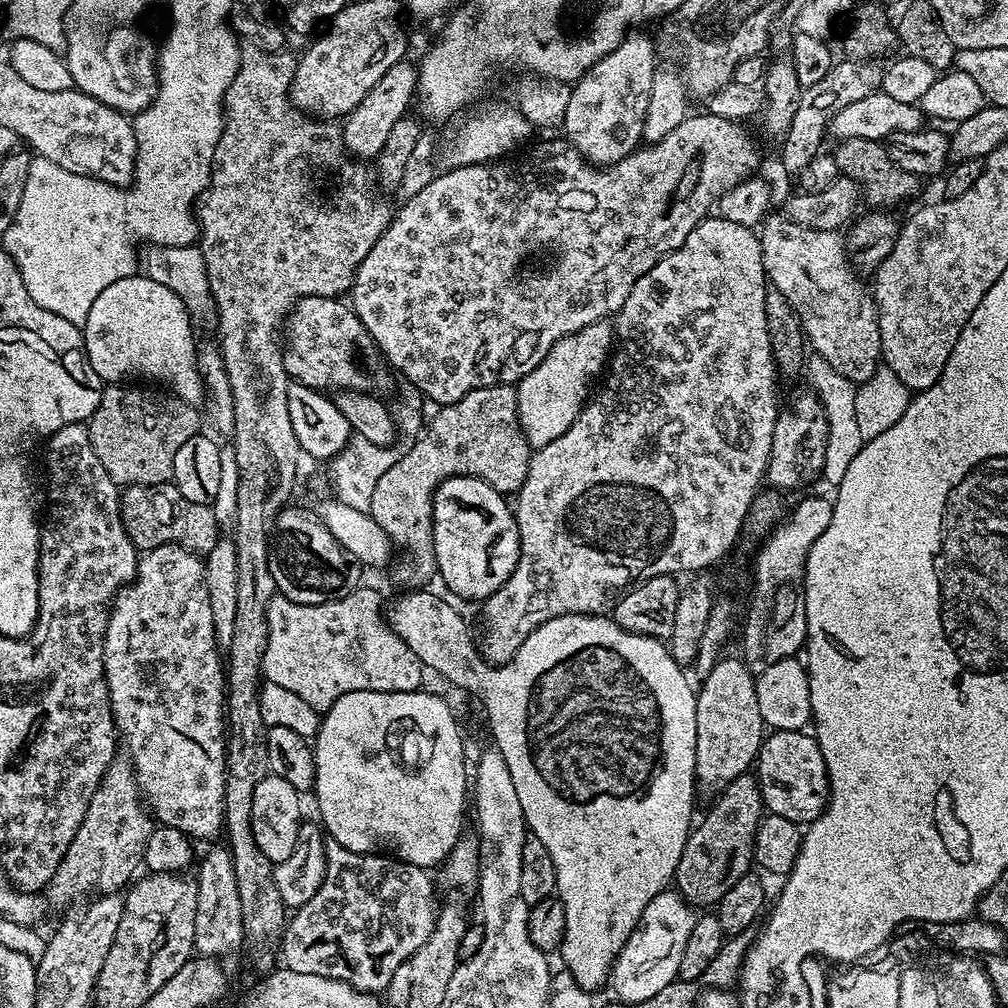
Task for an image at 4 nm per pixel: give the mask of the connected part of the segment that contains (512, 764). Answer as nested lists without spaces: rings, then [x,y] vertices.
[[[408,590],[404,597],[397,602],[392,608],[392,616],[390,612],[390,623],[396,632],[399,633],[401,638],[410,646],[410,650],[414,650],[414,654],[420,660],[420,663],[424,665],[425,669],[432,670],[435,666],[436,660],[444,660],[444,676],[452,684],[461,684],[464,688],[469,688],[472,692],[481,692],[484,695],[484,712],[488,715],[488,724],[492,727],[492,740],[494,743],[495,751],[502,754],[502,758],[506,762],[506,766],[510,770],[510,778],[514,778],[514,790],[518,790],[518,802],[522,802],[522,810],[524,811],[524,823],[527,831],[533,836],[537,836],[541,840],[543,846],[550,854],[550,858],[553,860],[554,870],[556,871],[556,890],[555,895],[564,903],[564,913],[566,914],[566,926],[564,927],[564,940],[560,943],[558,949],[558,956],[564,959],[562,962],[563,967],[568,970],[569,974],[573,976],[574,982],[578,986],[585,989],[589,993],[595,993],[595,988],[604,988],[609,983],[609,972],[612,969],[612,964],[616,960],[616,956],[622,950],[628,936],[631,931],[634,930],[636,924],[640,920],[640,915],[647,906],[647,903],[651,899],[654,899],[660,892],[665,891],[673,883],[676,867],[678,866],[678,858],[682,858],[682,850],[686,846],[688,841],[688,833],[690,831],[690,825],[692,820],[692,795],[698,792],[698,781],[696,778],[696,694],[697,689],[694,684],[684,677],[685,669],[678,662],[674,662],[674,658],[668,652],[667,643],[663,639],[654,636],[643,636],[637,632],[627,632],[624,628],[621,628],[616,623],[615,619],[609,618],[604,614],[585,614],[582,612],[571,612],[569,616],[559,617],[551,623],[538,626],[538,630],[535,635],[542,638],[548,636],[553,632],[554,635],[560,636],[560,648],[556,648],[552,652],[552,657],[539,656],[536,652],[528,652],[521,650],[514,654],[512,660],[507,660],[503,666],[496,667],[490,666],[488,661],[484,659],[481,649],[472,645],[472,636],[468,633],[468,628],[464,625],[464,620],[460,617],[460,612],[452,604],[447,604],[440,596],[435,596],[432,592],[424,592],[428,590]]]

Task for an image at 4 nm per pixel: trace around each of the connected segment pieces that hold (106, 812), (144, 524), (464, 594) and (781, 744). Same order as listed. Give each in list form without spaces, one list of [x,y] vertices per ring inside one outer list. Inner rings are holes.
[[[117,755],[106,770],[94,798],[90,798],[90,806],[78,828],[78,834],[75,834],[74,842],[70,842],[70,850],[66,850],[62,862],[58,862],[58,870],[54,874],[54,878],[48,881],[46,895],[48,895],[49,902],[56,908],[64,908],[67,904],[82,899],[95,884],[100,884],[101,893],[119,893],[121,891],[119,888],[123,889],[133,879],[132,871],[135,870],[136,864],[138,868],[141,863],[144,847],[153,827],[154,820],[149,809],[142,803],[140,784],[136,780],[136,771],[132,769],[132,762],[127,755]]]
[[[172,482],[150,486],[127,485],[120,492],[120,517],[126,534],[141,553],[154,550],[163,544],[180,544],[184,548],[191,548],[197,554],[207,554],[222,536],[215,507],[182,498]]]
[[[450,476],[445,480],[441,480],[440,485],[436,487],[436,491],[432,494],[432,529],[434,530],[434,554],[436,555],[436,571],[439,579],[444,579],[444,584],[456,596],[461,596],[464,600],[477,600],[483,602],[488,597],[493,596],[505,582],[510,578],[510,574],[514,570],[514,566],[520,557],[520,535],[518,534],[518,526],[516,525],[515,511],[510,507],[505,497],[498,490],[494,490],[488,485],[487,480],[479,480],[473,476]]]
[[[769,731],[754,765],[764,807],[796,825],[817,820],[828,807],[828,771],[815,735],[807,731]]]

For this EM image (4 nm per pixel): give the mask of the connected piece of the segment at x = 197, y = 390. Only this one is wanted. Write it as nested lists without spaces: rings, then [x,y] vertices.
[[[137,274],[119,279],[106,286],[98,298],[94,300],[82,326],[84,352],[87,354],[91,368],[108,384],[121,383],[124,378],[136,375],[144,376],[150,382],[171,388],[173,395],[193,406],[205,399],[204,380],[197,366],[197,345],[194,346],[190,313],[186,305],[164,283],[154,282],[146,274]]]

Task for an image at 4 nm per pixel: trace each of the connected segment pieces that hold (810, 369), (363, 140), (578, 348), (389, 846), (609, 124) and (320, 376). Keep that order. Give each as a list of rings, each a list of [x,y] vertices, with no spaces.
[[[813,355],[806,364],[806,377],[810,380],[809,387],[816,393],[822,402],[823,412],[827,418],[827,442],[826,456],[823,458],[823,470],[821,472],[824,482],[839,486],[850,462],[857,456],[865,441],[858,425],[858,416],[855,413],[856,389],[852,380],[839,374],[838,370],[826,362],[820,355]]]
[[[407,59],[399,60],[382,78],[378,78],[378,86],[358,102],[353,112],[348,113],[342,124],[344,147],[353,157],[368,156],[374,158],[386,146],[386,138],[390,138],[390,130],[394,130],[394,122],[405,119],[408,103],[413,103],[418,92],[418,68],[415,63],[408,64]]]
[[[603,318],[577,332],[568,333],[549,350],[542,362],[538,362],[538,366],[534,366],[534,370],[530,370],[530,374],[515,385],[516,416],[533,449],[546,446],[554,437],[561,436],[584,409],[593,387],[592,379],[605,371],[614,348],[614,328],[612,332],[608,322]]]
[[[358,690],[342,694],[323,713],[320,731],[314,737],[314,755],[316,760],[316,808],[320,811],[319,823],[323,831],[333,840],[337,840],[346,850],[387,854],[404,860],[425,870],[441,865],[452,852],[452,847],[462,838],[460,827],[464,824],[464,795],[470,792],[470,768],[464,765],[464,740],[460,737],[460,724],[452,713],[452,708],[440,696],[432,692],[417,690],[415,692],[371,692]]]
[[[632,30],[613,52],[606,54],[571,85],[572,93],[562,125],[567,139],[593,165],[605,166],[635,152],[644,134],[646,106],[650,102],[650,82],[658,61],[656,48],[644,30]]]
[[[301,296],[292,305],[286,324],[284,369],[295,383],[317,390],[352,389],[371,393],[376,384],[372,375],[382,364],[382,353],[366,326],[360,324],[356,313],[342,301],[330,296]]]

